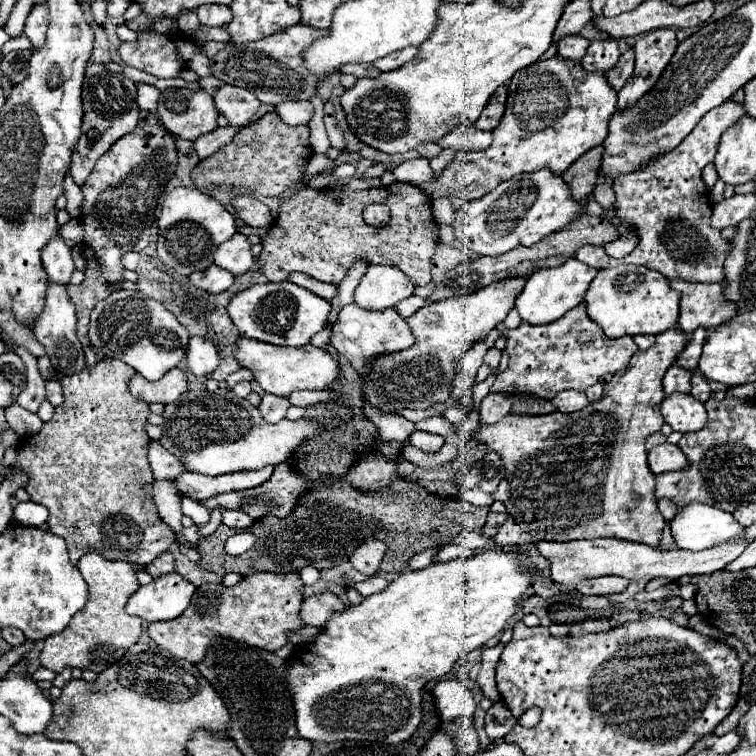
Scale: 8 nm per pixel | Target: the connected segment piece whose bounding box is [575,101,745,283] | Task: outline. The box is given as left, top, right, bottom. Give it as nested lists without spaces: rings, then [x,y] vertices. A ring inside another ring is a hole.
[[[727,101],[715,111],[709,111],[697,123],[693,133],[685,137],[683,145],[659,157],[659,161],[653,161],[651,165],[647,165],[647,169],[615,179],[613,189],[617,195],[617,217],[621,223],[629,223],[633,229],[637,229],[641,239],[631,255],[623,259],[613,259],[605,255],[603,247],[585,245],[575,257],[595,269],[607,269],[619,263],[633,263],[655,269],[667,279],[685,279],[697,283],[723,281],[723,261],[729,255],[731,245],[721,237],[719,229],[713,229],[709,225],[709,189],[701,179],[701,171],[707,163],[713,161],[719,139],[727,125],[733,125],[743,115],[745,111],[741,105],[737,105],[735,101]]]

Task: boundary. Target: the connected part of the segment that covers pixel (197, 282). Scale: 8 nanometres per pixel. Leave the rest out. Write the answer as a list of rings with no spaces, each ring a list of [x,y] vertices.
[[[211,265],[205,271],[191,273],[189,281],[195,287],[199,287],[199,289],[203,289],[207,293],[223,293],[233,285],[235,277],[231,277],[231,273],[227,273],[225,269],[219,269],[217,265]]]

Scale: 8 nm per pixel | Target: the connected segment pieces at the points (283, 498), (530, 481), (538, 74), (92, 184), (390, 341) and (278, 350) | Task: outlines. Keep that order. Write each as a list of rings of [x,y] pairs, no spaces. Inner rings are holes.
[[[285,463],[277,465],[271,479],[265,481],[263,485],[255,487],[255,489],[245,489],[245,491],[231,491],[231,493],[223,493],[219,497],[213,497],[213,499],[207,499],[207,501],[199,501],[201,505],[205,505],[209,511],[213,509],[241,509],[245,513],[249,513],[253,519],[259,519],[259,517],[265,517],[269,513],[277,515],[277,517],[287,517],[293,507],[297,505],[297,499],[305,493],[307,489],[307,481],[303,477],[299,477],[297,473],[293,473]]]
[[[679,325],[667,333],[657,335],[655,345],[651,345],[645,351],[637,351],[631,359],[641,359],[641,361],[631,361],[631,365],[619,373],[613,375],[613,379],[609,383],[605,383],[605,395],[599,401],[591,403],[591,413],[611,413],[611,417],[583,417],[583,413],[575,411],[575,413],[551,413],[551,415],[541,415],[541,417],[529,417],[529,415],[505,415],[499,423],[489,425],[487,427],[487,437],[481,437],[481,431],[475,435],[479,441],[483,441],[491,451],[497,451],[503,459],[505,465],[505,479],[499,483],[497,491],[493,493],[493,497],[497,501],[503,501],[507,507],[507,513],[517,521],[517,525],[531,533],[535,537],[535,541],[575,541],[575,539],[593,539],[593,537],[615,537],[615,539],[625,539],[625,541],[635,541],[635,543],[647,543],[651,547],[659,547],[661,541],[661,533],[665,527],[665,519],[657,509],[657,499],[655,499],[655,475],[651,475],[649,467],[647,467],[647,451],[645,451],[645,439],[659,431],[661,425],[665,423],[659,411],[659,405],[665,397],[661,381],[665,371],[675,363],[675,359],[679,357],[679,353],[685,349],[687,345],[687,335],[683,333],[683,329],[679,329]]]
[[[553,55],[549,59],[541,59],[527,69],[521,69],[515,73],[515,77],[509,81],[509,93],[507,93],[507,105],[505,115],[499,121],[501,125],[495,127],[493,143],[489,149],[481,151],[457,151],[455,159],[443,169],[441,175],[435,175],[429,183],[417,183],[419,189],[423,189],[431,199],[437,197],[457,197],[467,201],[479,199],[485,193],[493,191],[499,183],[509,181],[511,177],[519,173],[533,173],[543,167],[549,167],[555,171],[555,175],[561,175],[569,169],[569,165],[579,159],[589,149],[601,145],[607,137],[607,123],[613,111],[617,109],[617,91],[611,89],[605,75],[595,71],[587,73],[577,61],[563,59],[559,55]]]
[[[139,111],[139,123],[133,133],[123,135],[95,165],[91,177],[81,187],[83,193],[83,205],[79,219],[85,229],[85,241],[83,241],[83,253],[87,259],[87,271],[85,281],[81,285],[69,285],[69,297],[75,303],[77,309],[77,335],[81,345],[89,345],[87,329],[89,329],[89,313],[95,307],[97,301],[105,299],[111,293],[111,283],[123,279],[123,265],[121,257],[127,251],[141,251],[141,247],[147,247],[149,243],[149,231],[153,225],[155,207],[159,203],[159,197],[167,185],[167,181],[173,177],[177,167],[177,149],[175,149],[175,137],[163,129],[163,123],[149,111]]]
[[[345,305],[339,313],[337,323],[333,325],[331,333],[331,345],[351,361],[351,365],[357,369],[357,373],[367,373],[367,367],[375,355],[381,353],[393,353],[407,349],[415,343],[415,337],[407,325],[407,321],[391,307],[381,311],[367,311],[359,309],[359,305]]]
[[[239,337],[237,349],[235,349],[235,361],[249,369],[259,383],[259,387],[265,393],[273,393],[279,397],[287,397],[291,391],[297,389],[325,389],[333,383],[333,379],[339,377],[339,365],[337,361],[319,347],[313,347],[311,343],[305,347],[277,347],[269,343],[261,343],[249,337]]]

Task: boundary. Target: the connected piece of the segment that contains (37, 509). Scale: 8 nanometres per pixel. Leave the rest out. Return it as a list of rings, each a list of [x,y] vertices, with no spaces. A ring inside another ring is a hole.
[[[27,501],[27,503],[17,503],[15,505],[15,513],[13,513],[13,519],[25,527],[41,527],[45,525],[47,521],[47,507],[39,505],[39,503],[33,503],[33,501]]]

